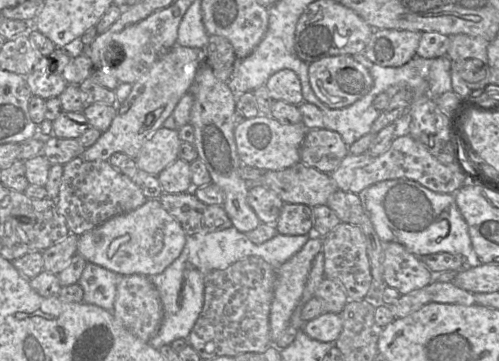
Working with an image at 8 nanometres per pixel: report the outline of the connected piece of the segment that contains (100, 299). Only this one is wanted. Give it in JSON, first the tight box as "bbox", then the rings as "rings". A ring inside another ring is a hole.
{"bbox":[78,263,123,312],"rings":[[[87,263],[78,281],[84,291],[83,302],[112,312],[117,286],[122,277],[123,275],[99,265]]]}

